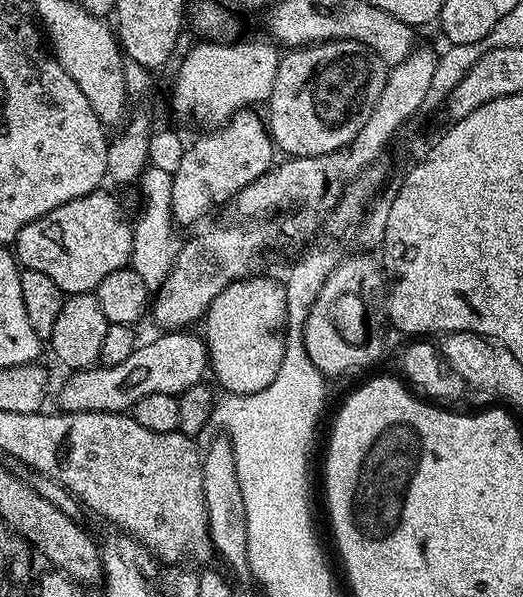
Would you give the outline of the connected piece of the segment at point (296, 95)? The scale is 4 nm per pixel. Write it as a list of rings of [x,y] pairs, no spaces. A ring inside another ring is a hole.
[[[321,41],[318,45],[291,48],[287,53],[290,54],[279,60],[276,83],[268,102],[268,128],[275,146],[291,157],[319,157],[345,149],[356,139],[364,123],[368,123],[380,91],[384,91],[388,67],[378,53],[355,41]]]

